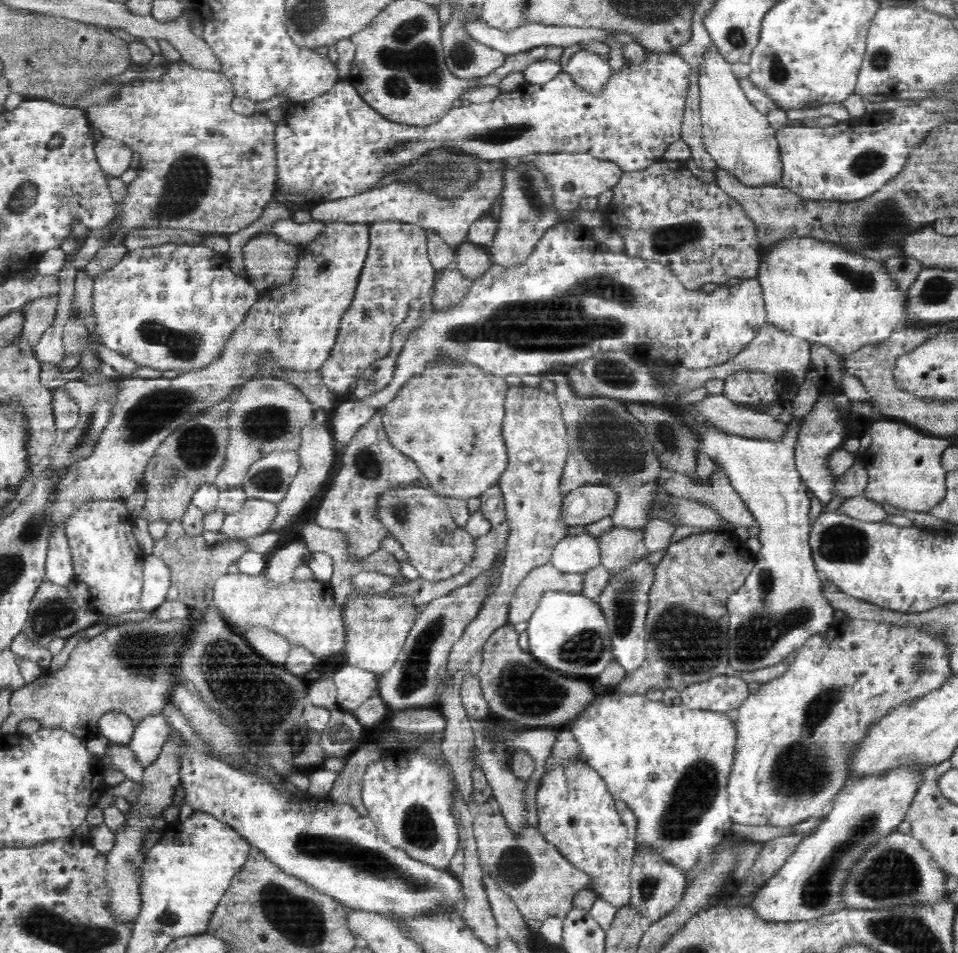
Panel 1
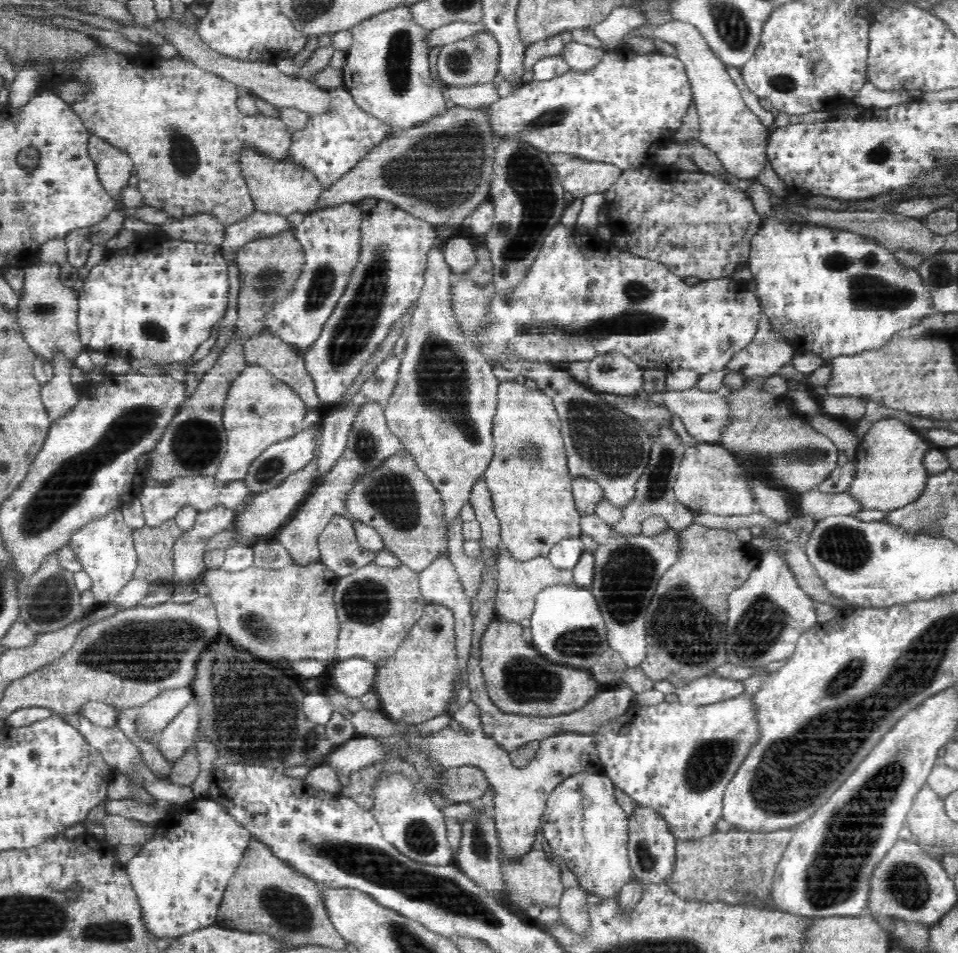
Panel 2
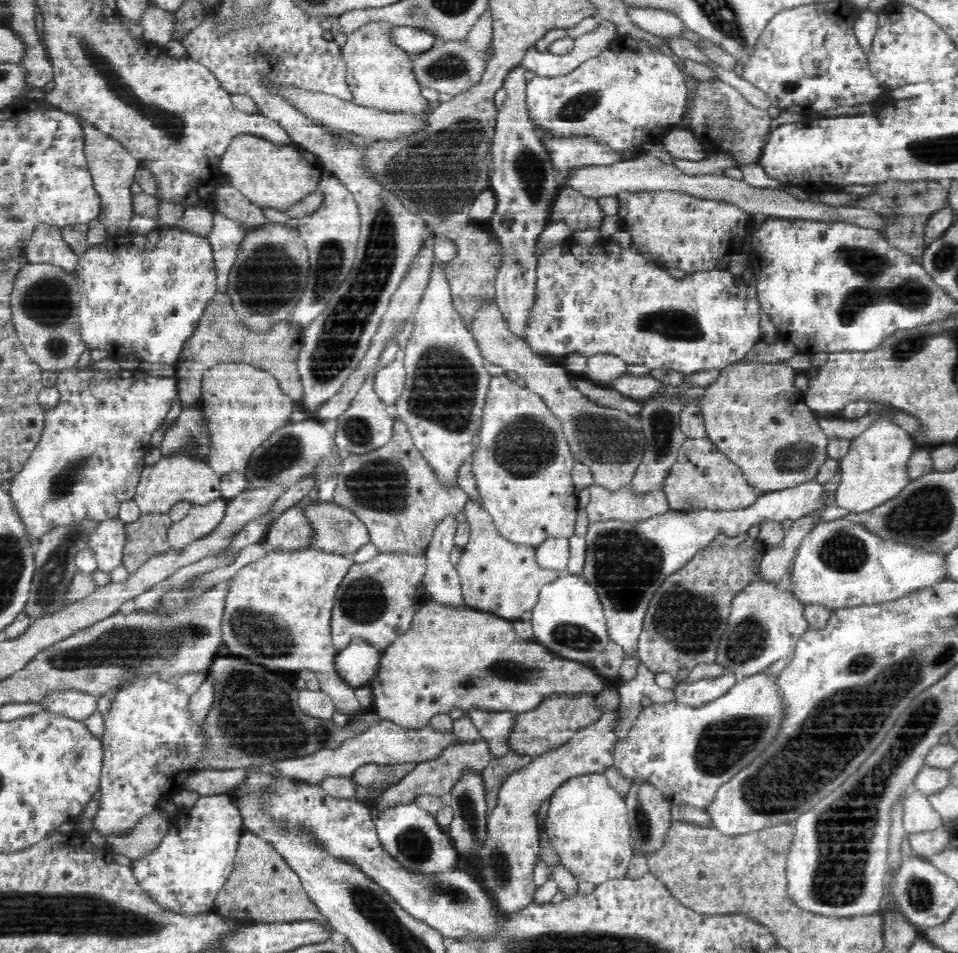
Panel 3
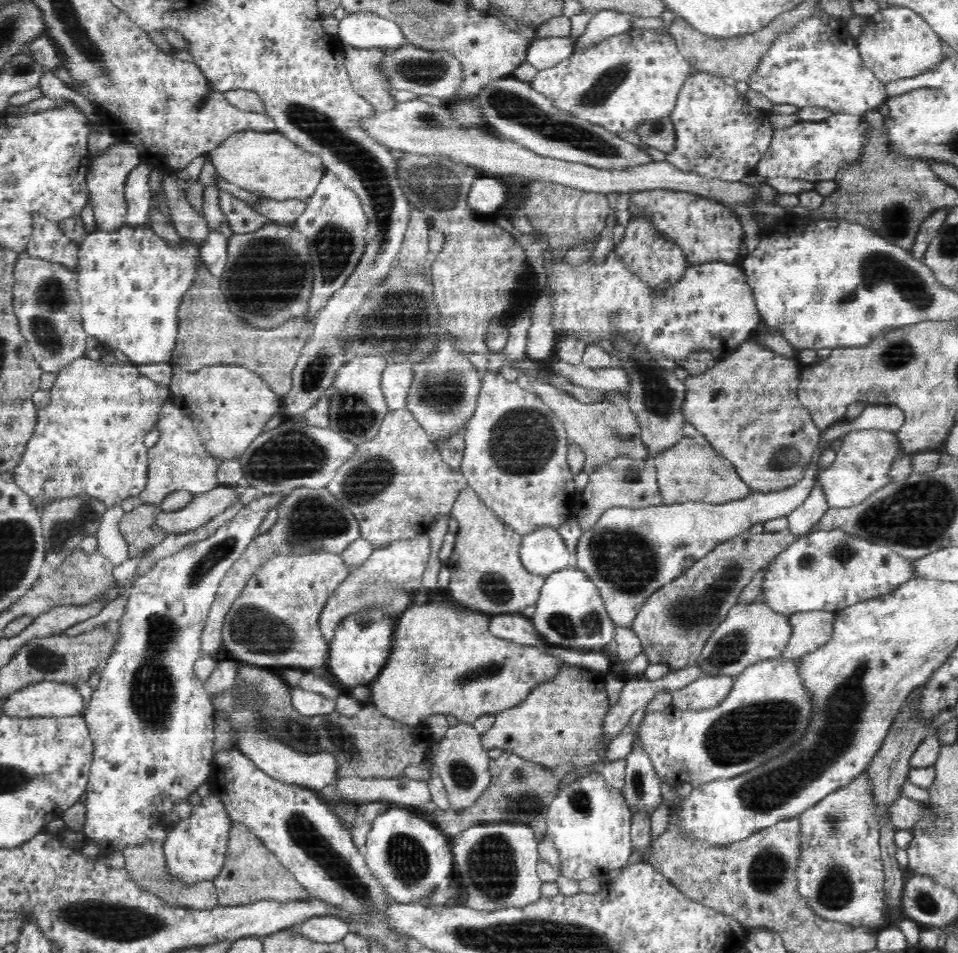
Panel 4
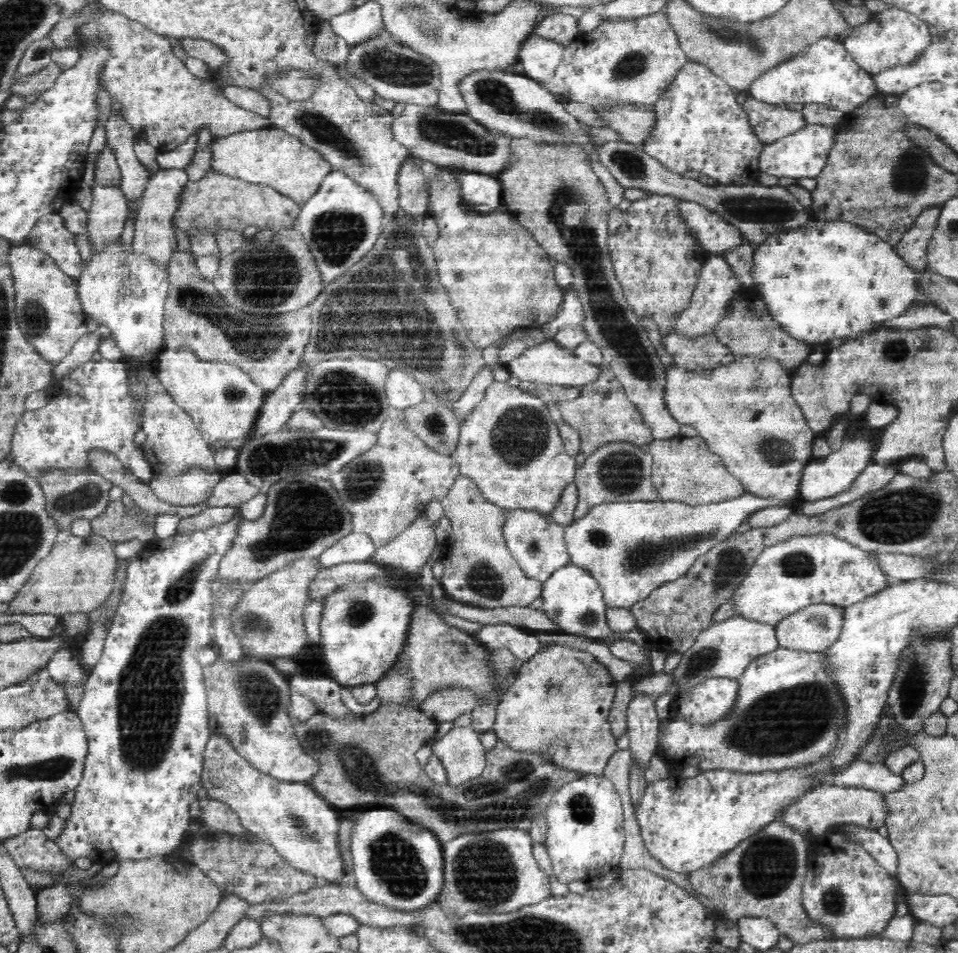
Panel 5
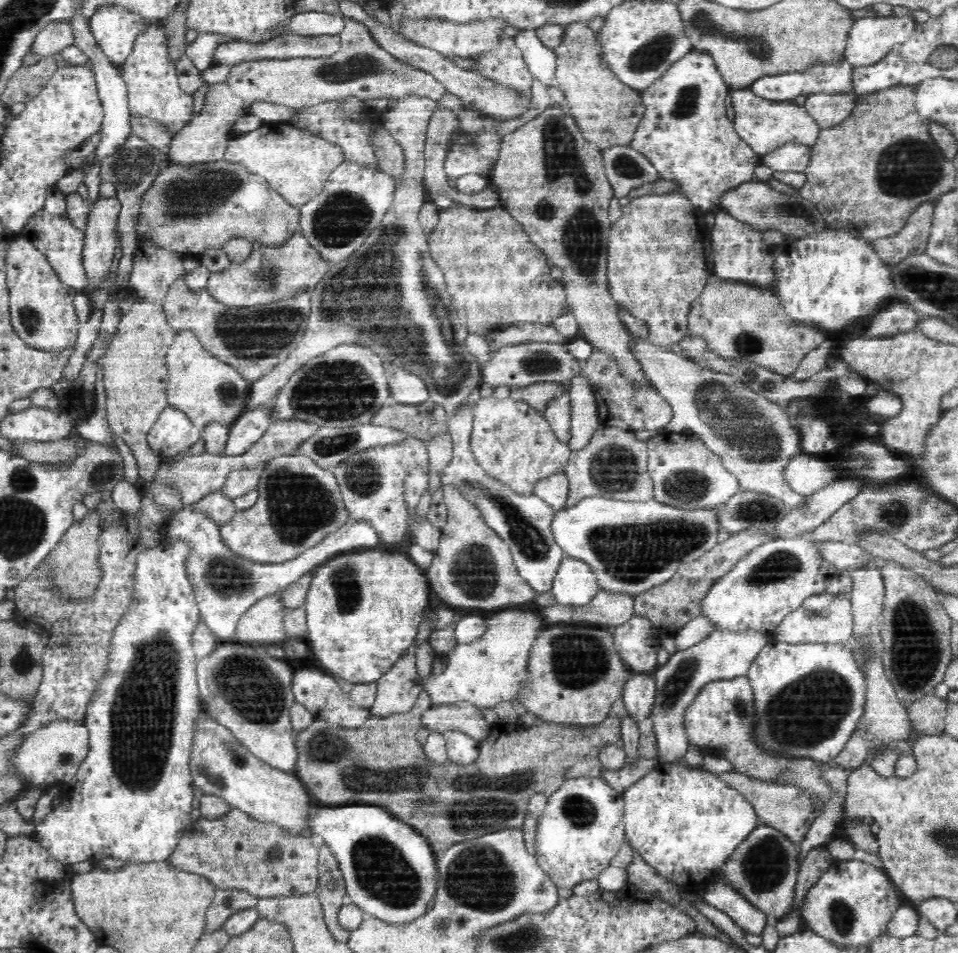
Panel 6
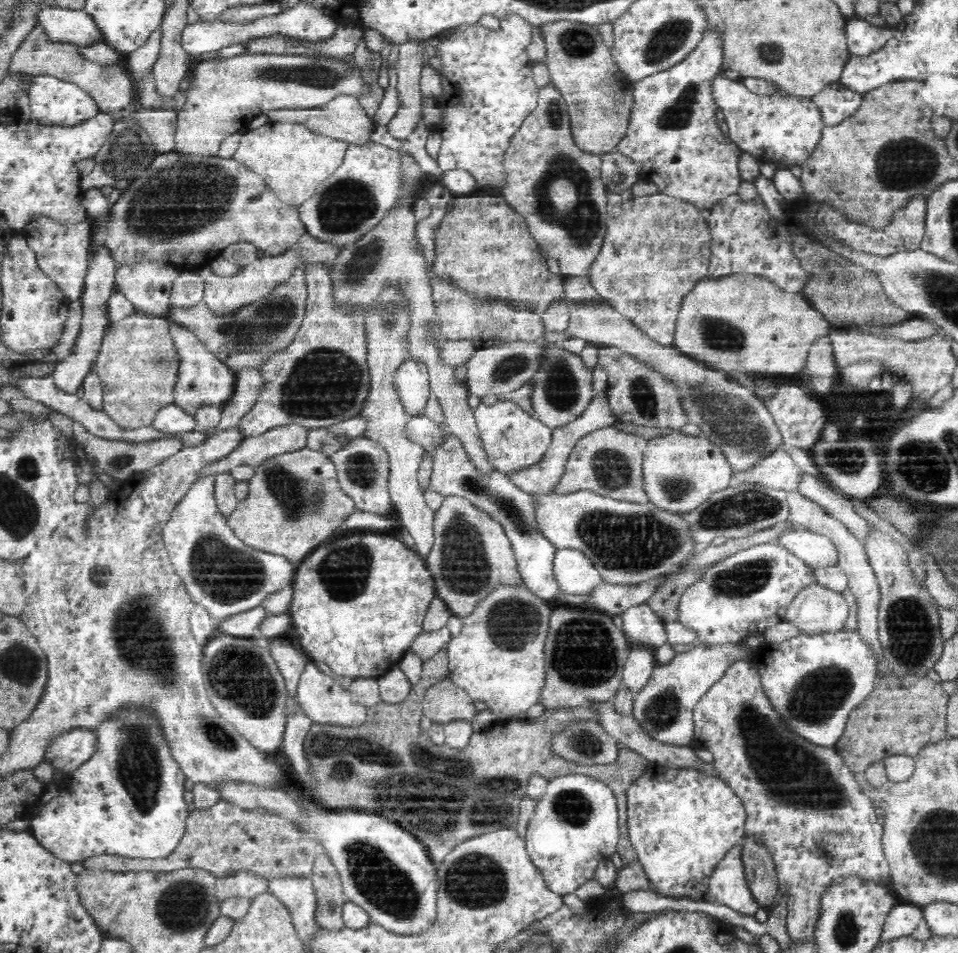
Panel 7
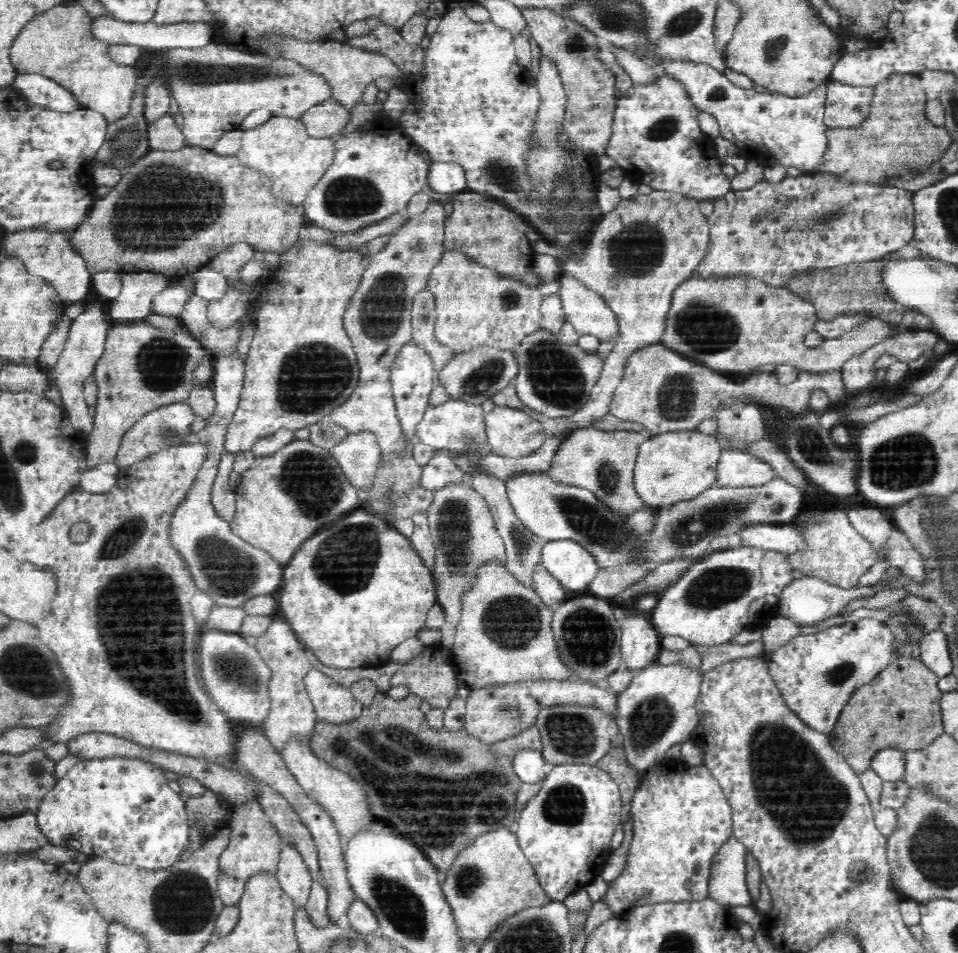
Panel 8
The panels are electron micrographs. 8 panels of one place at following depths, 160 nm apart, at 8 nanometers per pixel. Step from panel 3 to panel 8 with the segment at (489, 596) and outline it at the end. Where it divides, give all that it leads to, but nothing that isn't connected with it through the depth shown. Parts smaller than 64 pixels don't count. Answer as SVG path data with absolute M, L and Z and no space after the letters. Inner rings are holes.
M448 484L446 488L440 488L440 490L434 491L433 494L434 502L432 502L432 505L427 509L426 517L435 547L432 574L437 594L437 604L446 614L446 622L440 630L442 633L440 644L443 644L443 648L451 651L457 626L461 620L462 600L460 600L460 597L473 585L475 570L481 564L484 564L490 559L494 559L494 561L500 563L500 566L505 567L506 550L502 538L499 536L495 520L490 513L488 504L478 492L466 487L464 484Z

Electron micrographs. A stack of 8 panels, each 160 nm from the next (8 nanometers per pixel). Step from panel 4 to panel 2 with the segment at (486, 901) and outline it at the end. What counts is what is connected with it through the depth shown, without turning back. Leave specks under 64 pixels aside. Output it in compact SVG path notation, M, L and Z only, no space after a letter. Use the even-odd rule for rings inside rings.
M446 728L433 734L427 745L432 757L439 760L445 770L470 766L482 771L488 785L494 790L494 807L489 813L495 821L501 847L511 858L522 856L530 850L536 830L541 828L547 798L561 782L580 770L601 772L592 737L579 732L563 732L544 739L539 744L536 758L522 767L517 767L509 757L510 752L501 748L482 728L467 732ZM362 736L349 740L343 745L333 749L324 763L330 764L347 774L358 771L369 763L376 763L382 758L394 757L380 743Z

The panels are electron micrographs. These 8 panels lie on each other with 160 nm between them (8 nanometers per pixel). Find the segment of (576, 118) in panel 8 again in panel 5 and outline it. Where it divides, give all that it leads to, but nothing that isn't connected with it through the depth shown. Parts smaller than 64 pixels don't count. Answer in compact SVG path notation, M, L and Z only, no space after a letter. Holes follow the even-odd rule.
M628 105L600 115L623 141L636 146L644 146L646 141L651 141L658 126L656 113L644 107Z

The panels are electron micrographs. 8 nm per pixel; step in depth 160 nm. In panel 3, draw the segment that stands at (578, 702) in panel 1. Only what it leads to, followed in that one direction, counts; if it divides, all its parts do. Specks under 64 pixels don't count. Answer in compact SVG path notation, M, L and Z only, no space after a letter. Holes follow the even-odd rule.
M430 601L425 603L424 608L414 616L411 627L403 637L396 639L381 655L378 672L376 676L372 677L368 686L373 692L372 710L380 719L391 720L404 728L422 728L428 723L433 723L433 719L437 714L449 713L454 708L464 709L465 712L470 710L472 706L481 706L486 710L496 712L510 711L513 713L527 713L532 709L536 710L544 701L552 697L592 697L594 698L599 692L606 688L606 684L602 680L602 676L597 674L593 669L583 666L582 663L572 661L570 659L563 659L556 656L556 654L546 649L544 645L540 645L533 640L525 639L520 636L515 629L513 621L499 618L482 611L473 611L468 609L466 612L453 612L450 608L445 608L436 602Z

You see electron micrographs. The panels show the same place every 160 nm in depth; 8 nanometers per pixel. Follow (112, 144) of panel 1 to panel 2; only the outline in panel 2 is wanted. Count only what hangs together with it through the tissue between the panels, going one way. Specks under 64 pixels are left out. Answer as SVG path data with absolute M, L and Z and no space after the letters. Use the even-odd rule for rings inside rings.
M92 135L88 143L91 159L96 163L100 182L118 200L120 190L129 184L133 162L128 153L108 141Z

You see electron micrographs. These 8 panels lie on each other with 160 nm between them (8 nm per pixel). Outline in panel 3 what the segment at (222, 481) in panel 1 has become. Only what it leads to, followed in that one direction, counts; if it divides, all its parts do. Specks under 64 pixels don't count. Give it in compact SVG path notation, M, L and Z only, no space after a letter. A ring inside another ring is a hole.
M244 363L219 364L207 370L200 399L213 434L213 449L208 463L221 478L234 472L245 473L254 451L276 431L292 423L290 416L298 402L284 394L278 379L267 369Z

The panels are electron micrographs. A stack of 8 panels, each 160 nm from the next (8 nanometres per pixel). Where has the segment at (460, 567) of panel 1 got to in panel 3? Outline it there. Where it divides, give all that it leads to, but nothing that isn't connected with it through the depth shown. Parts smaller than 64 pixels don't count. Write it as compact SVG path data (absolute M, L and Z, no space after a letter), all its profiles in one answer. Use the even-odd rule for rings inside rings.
M396 421L394 428L394 436L385 447L362 456L350 455L341 464L340 476L337 478L335 506L352 512L368 527L372 544L380 553L400 553L419 557L428 552L436 532L436 525L451 513L456 514L463 510L469 501L461 489L443 490L443 485L436 479L426 459L420 456L420 452L413 446L404 424Z

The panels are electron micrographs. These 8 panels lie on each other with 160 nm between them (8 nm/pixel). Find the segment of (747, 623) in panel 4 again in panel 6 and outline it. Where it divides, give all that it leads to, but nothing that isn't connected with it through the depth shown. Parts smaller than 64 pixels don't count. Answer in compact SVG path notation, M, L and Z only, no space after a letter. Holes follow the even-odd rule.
M745 629L742 632L714 630L698 644L677 650L664 666L658 666L654 670L657 689L655 704L649 717L652 718L660 764L675 763L687 753L690 743L684 728L684 712L688 710L700 688L716 680L746 675L760 651L773 640L769 632L758 632L755 629Z

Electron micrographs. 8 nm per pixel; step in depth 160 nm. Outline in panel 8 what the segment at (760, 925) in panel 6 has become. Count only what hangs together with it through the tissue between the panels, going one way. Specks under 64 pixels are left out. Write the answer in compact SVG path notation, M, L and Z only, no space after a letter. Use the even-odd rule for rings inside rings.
M728 840L712 859L708 883L709 897L727 907L752 906L747 887L746 847L738 840Z

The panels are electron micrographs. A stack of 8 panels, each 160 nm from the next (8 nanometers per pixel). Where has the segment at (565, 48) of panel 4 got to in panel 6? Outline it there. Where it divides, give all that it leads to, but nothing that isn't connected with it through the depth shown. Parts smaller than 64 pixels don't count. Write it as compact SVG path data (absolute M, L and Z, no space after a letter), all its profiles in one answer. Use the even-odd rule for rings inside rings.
M520 29L513 37L516 46L521 50L523 60L530 73L546 86L557 86L554 82L556 72L556 53L552 48L542 44L535 31Z

